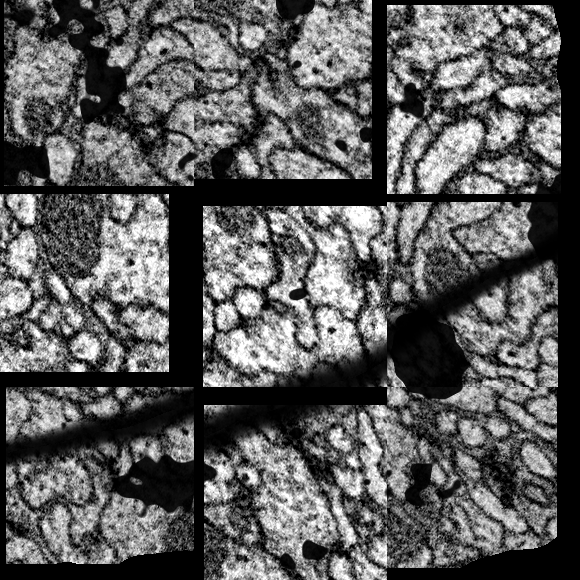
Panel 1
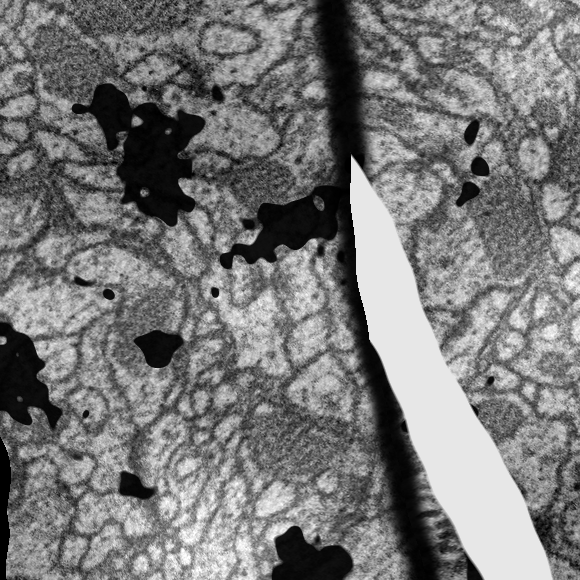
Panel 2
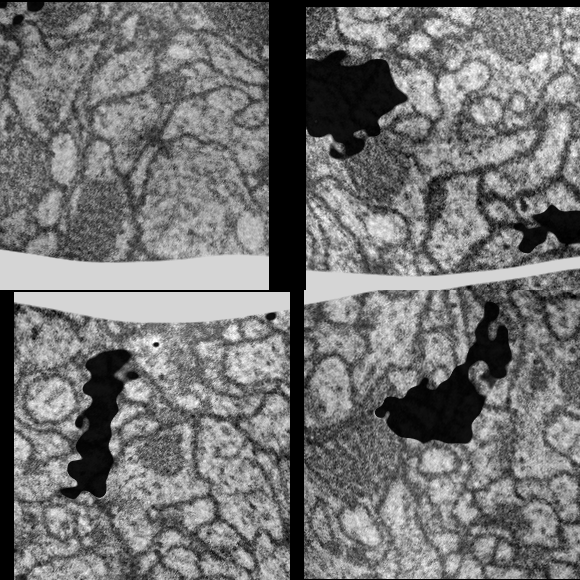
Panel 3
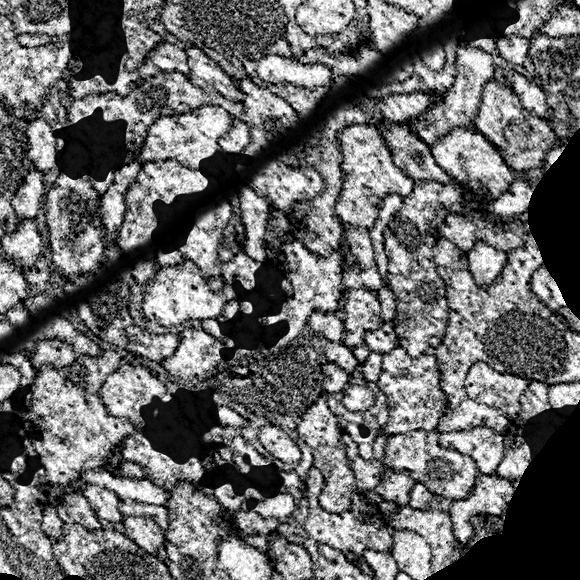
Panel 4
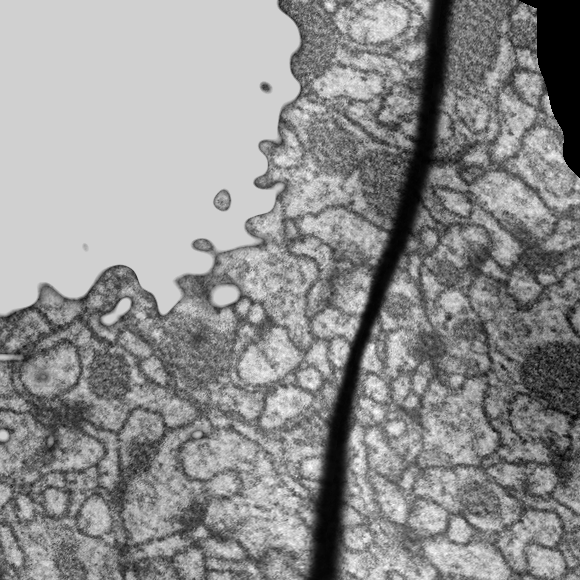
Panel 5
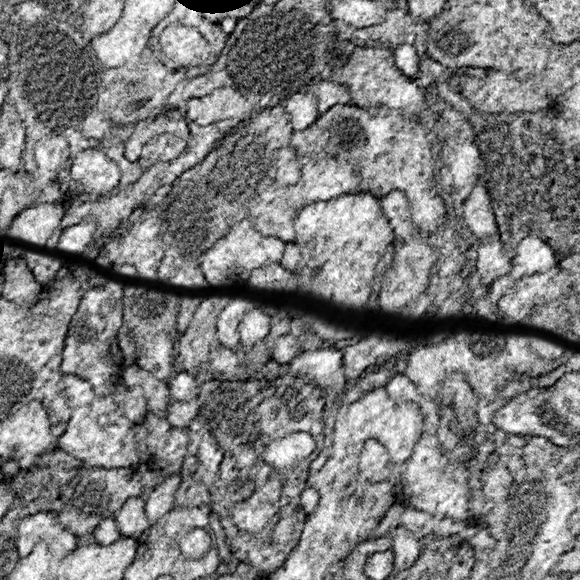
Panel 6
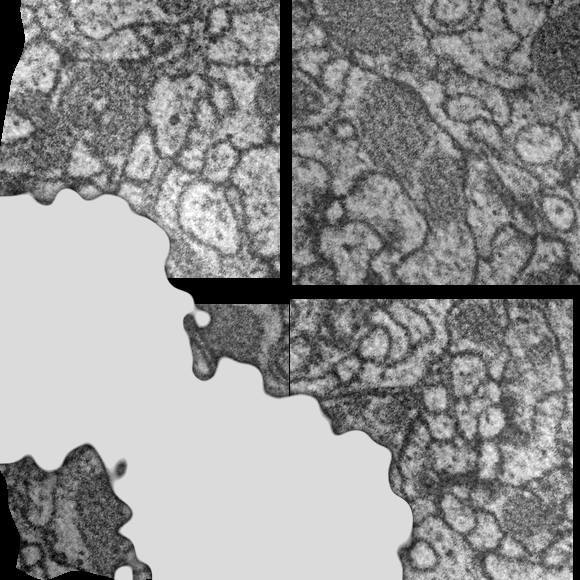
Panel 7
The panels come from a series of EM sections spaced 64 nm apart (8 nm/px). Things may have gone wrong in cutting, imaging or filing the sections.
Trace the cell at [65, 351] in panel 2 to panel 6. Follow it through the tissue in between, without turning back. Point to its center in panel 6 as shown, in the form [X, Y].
[19, 285]

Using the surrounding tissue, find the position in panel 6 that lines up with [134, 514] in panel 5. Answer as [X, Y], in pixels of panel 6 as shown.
[459, 485]

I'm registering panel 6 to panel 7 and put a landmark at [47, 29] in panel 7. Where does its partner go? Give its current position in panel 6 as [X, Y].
[578, 77]

